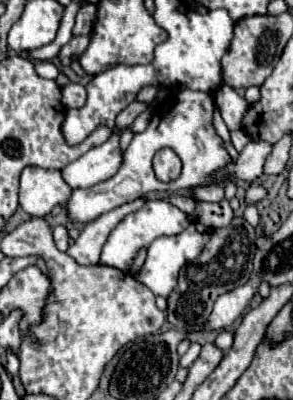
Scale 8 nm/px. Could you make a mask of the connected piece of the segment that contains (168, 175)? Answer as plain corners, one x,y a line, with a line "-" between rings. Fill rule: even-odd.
163,148
153,158
153,170
161,182
171,182
181,174
181,160
171,148

